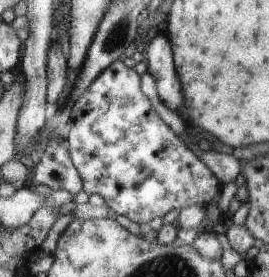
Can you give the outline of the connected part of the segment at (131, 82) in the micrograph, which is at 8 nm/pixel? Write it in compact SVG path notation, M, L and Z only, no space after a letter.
M124 60L109 65L73 105L67 136L69 152L83 179L84 191L101 195L116 214L138 224L148 223L177 207L184 209L198 202L207 204L218 191L224 193L224 185L220 185L212 169L198 159L198 155L160 117L150 98L142 91L141 76Z

